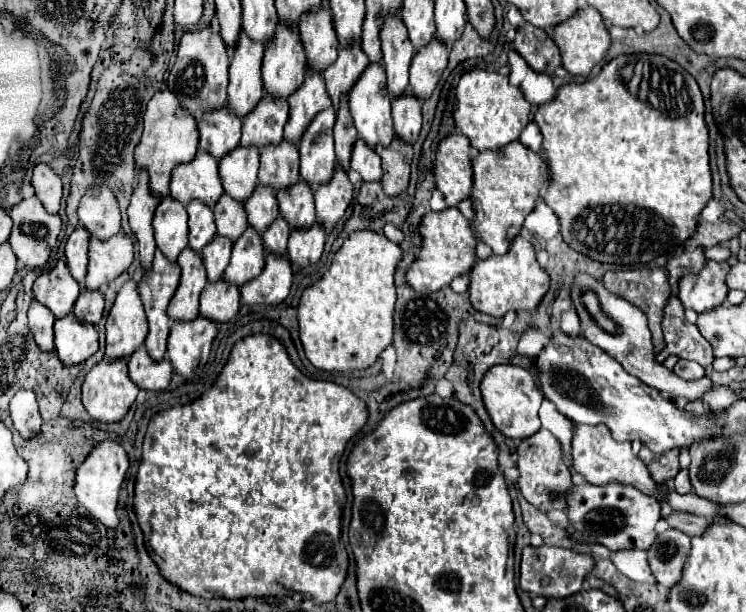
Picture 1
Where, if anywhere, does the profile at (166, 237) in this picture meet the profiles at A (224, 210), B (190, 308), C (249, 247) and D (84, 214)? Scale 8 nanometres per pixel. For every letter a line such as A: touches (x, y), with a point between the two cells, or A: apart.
A: apart
B: touches (180, 252)
C: apart
D: apart

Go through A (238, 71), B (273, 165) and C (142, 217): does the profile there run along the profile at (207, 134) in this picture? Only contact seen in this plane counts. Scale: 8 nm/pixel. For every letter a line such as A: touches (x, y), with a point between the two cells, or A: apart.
A: touches (232, 114)
B: apart
C: apart

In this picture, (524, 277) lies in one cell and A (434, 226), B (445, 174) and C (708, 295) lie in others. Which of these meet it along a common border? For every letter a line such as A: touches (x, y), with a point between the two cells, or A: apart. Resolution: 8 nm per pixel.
A: touches (472, 267)
B: apart
C: apart

